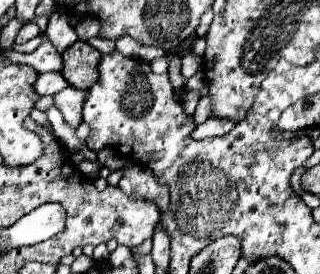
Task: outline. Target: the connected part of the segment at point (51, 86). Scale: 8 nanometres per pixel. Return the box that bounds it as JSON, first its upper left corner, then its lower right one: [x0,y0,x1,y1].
[36,72,70,96]

